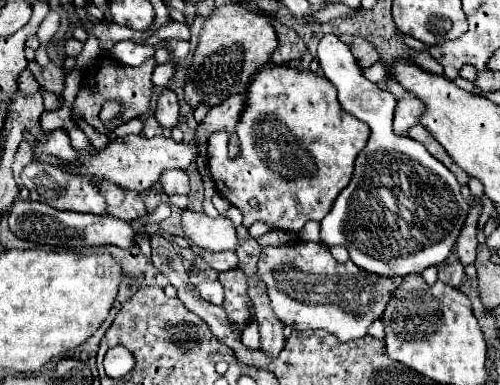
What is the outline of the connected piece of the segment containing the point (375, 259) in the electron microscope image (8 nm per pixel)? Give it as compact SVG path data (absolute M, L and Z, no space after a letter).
M324 35L320 39L316 57L324 71L324 77L336 87L342 109L370 127L370 139L356 157L354 175L348 187L342 189L330 213L320 223L322 243L328 247L344 245L350 253L350 261L354 261L354 265L358 265L362 271L390 279L410 273L422 273L430 265L440 265L450 255L462 223L466 221L466 215L470 211L468 201L460 193L460 183L440 161L436 161L426 151L426 147L410 137L400 137L392 131L396 99L388 91L378 89L374 83L362 77L362 69L356 65L354 55L336 35Z

